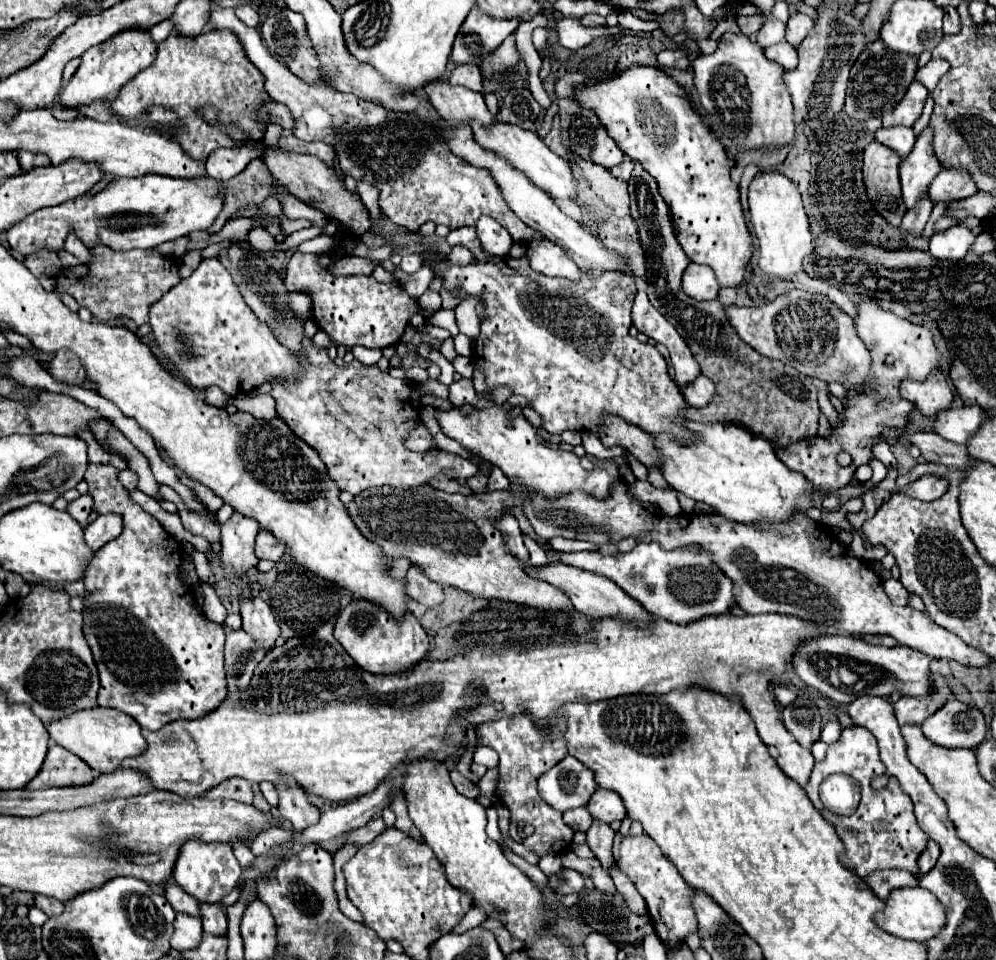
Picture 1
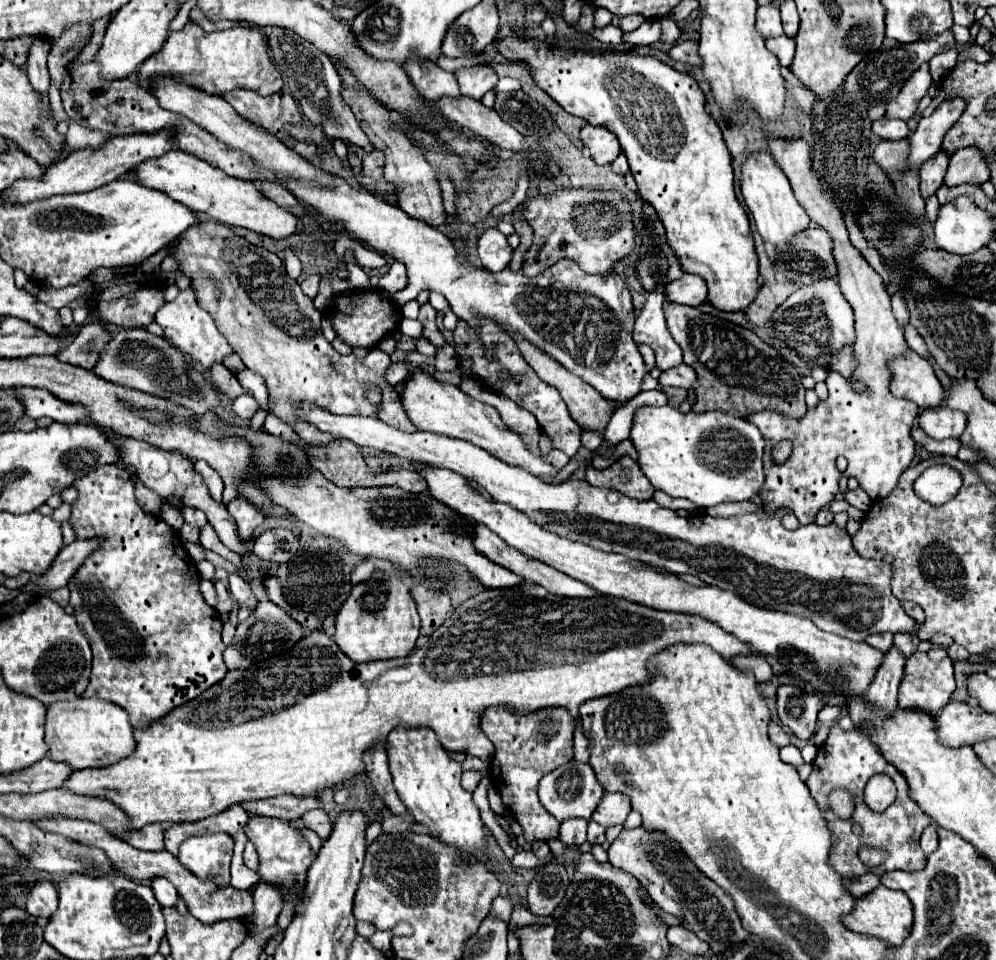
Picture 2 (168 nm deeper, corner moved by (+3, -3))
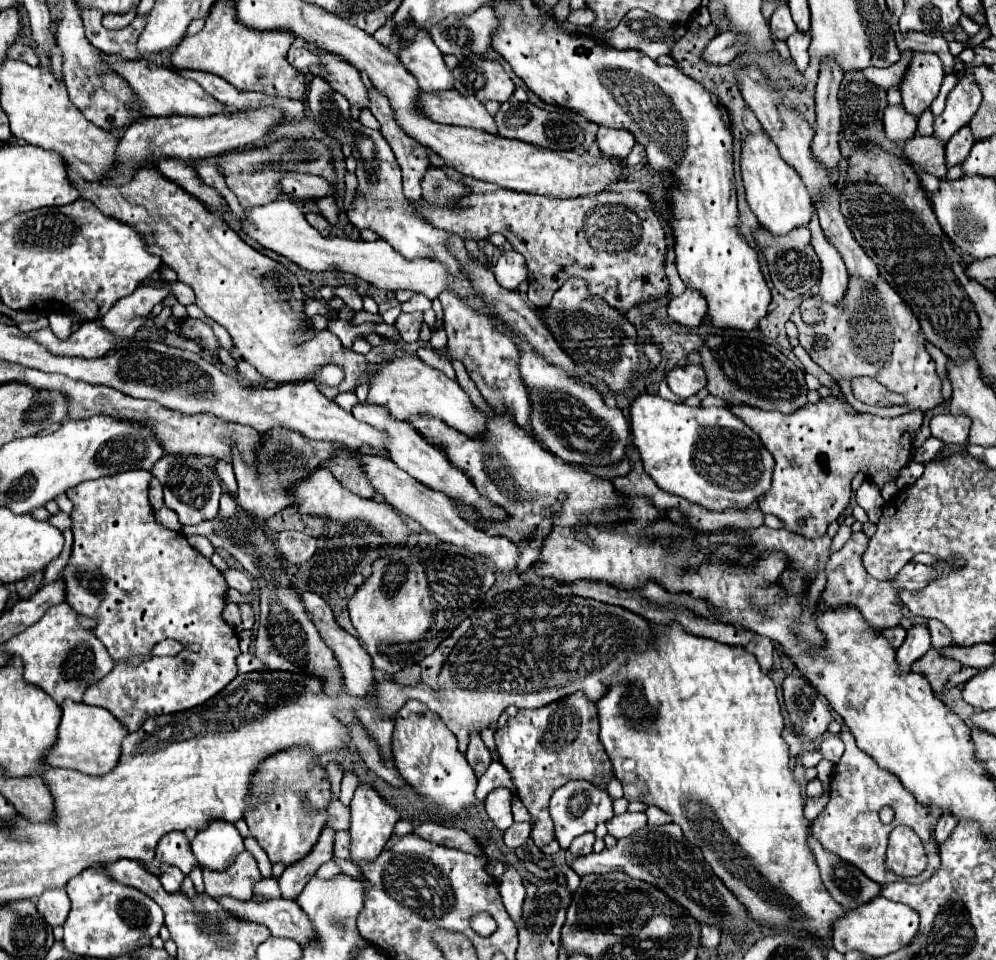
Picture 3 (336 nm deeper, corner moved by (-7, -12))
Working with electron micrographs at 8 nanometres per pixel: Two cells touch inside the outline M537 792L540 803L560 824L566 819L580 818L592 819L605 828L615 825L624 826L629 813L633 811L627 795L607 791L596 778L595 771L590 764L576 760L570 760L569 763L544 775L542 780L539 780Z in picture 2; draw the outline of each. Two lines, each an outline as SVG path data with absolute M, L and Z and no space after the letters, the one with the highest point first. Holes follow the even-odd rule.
M570 760L569 763L553 769L539 780L539 801L546 811L562 824L566 819L580 818L590 820L594 811L602 802L607 789L596 778L595 771L590 764Z
M608 791L603 795L602 802L599 803L591 819L605 828L615 825L624 826L631 811L633 811L632 805L627 795Z

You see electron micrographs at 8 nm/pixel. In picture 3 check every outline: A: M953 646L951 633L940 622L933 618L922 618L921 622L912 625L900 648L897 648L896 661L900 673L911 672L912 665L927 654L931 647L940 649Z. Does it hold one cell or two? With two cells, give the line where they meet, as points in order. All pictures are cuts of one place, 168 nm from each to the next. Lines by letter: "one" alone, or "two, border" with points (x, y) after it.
A: two, border (922, 621), (929, 631), (931, 646)

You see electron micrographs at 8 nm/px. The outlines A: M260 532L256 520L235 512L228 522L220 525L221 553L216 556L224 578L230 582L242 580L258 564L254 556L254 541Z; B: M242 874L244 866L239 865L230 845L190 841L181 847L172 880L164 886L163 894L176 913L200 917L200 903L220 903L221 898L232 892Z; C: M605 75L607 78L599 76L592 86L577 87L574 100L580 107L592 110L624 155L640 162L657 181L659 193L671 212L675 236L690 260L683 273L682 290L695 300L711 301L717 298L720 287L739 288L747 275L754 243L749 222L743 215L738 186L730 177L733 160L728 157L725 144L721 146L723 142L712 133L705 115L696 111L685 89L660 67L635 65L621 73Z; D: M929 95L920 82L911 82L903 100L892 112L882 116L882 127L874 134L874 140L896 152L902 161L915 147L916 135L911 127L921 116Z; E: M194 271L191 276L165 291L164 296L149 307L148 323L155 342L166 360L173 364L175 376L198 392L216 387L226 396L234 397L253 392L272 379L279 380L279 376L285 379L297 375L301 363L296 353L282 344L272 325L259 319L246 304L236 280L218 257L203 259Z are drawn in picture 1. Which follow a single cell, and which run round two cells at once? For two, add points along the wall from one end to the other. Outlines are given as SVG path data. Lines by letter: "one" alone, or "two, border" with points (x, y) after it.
A: one
B: two, border (172, 880), (186, 893), (199, 903)
C: two, border (690, 262), (694, 261), (707, 265), (713, 271), (720, 286)
D: two, border (882, 127), (906, 126), (910, 128)
E: one

